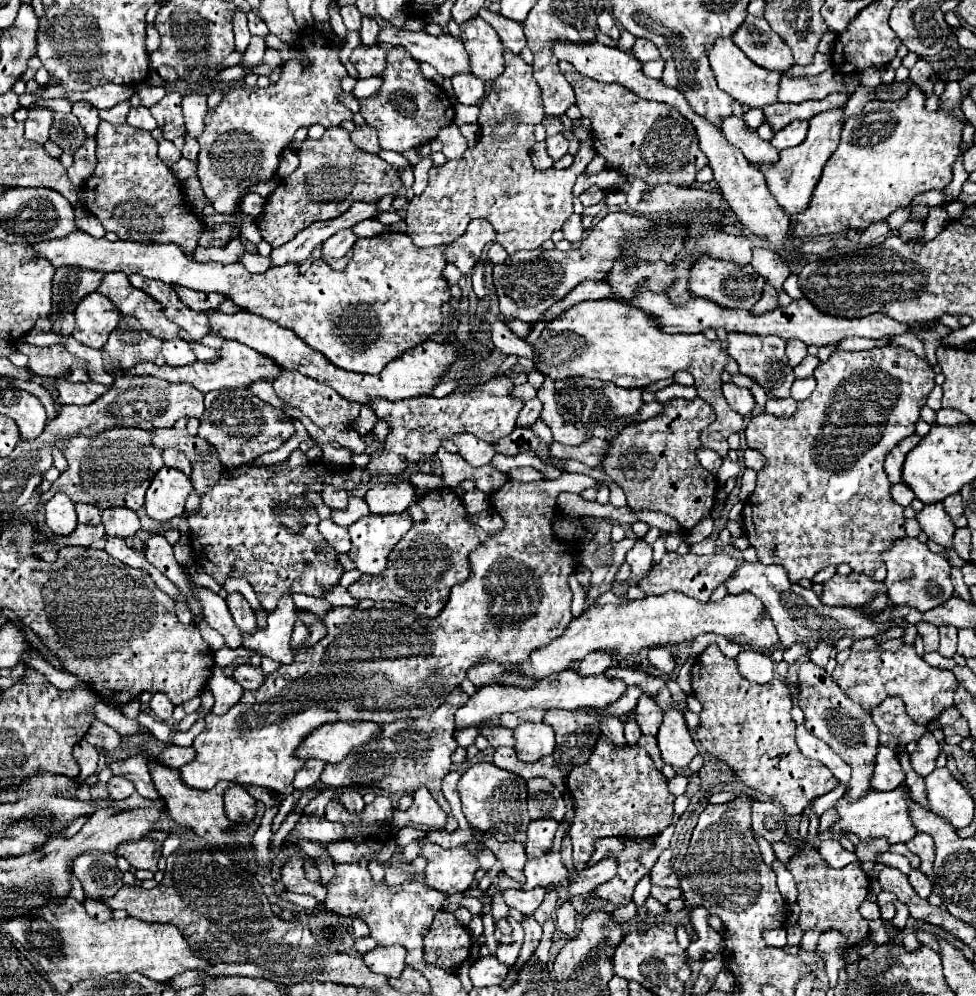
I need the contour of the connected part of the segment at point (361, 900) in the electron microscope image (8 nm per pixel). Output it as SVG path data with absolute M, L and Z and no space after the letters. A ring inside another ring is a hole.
M359 859L355 863L337 863L335 877L327 885L327 901L325 907L337 915L359 917L371 929L371 937L377 945L403 945L407 949L407 965L413 969L423 967L423 937L427 935L435 913L441 909L445 893L431 889L423 881L403 883L403 885L387 885L385 881L375 885L373 877L367 869L367 861Z

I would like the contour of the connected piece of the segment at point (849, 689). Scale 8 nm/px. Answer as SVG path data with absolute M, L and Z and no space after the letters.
M907 643L897 651L875 649L875 651L851 653L845 663L835 667L831 677L851 701L859 703L867 711L877 707L889 695L901 697L907 705L909 717L919 725L927 725L935 721L945 709L955 705L953 701L953 695L957 691L955 675L947 669L937 669L927 665L915 653L915 647Z

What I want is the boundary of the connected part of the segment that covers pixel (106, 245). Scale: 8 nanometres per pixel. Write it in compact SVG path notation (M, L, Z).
M83 231L69 233L63 239L55 241L41 241L35 245L35 251L45 255L53 267L85 267L95 271L119 271L125 275L139 273L149 279L157 279L169 285L183 285L195 291L203 293L219 293L231 299L237 307L243 311L249 311L259 317L267 317L269 321L295 331L299 339L303 339L311 349L323 353L333 365L355 371L355 373L379 373L387 363L401 357L407 349L427 341L431 335L435 335L441 329L443 317L441 317L441 305L451 299L449 285L443 277L443 269L447 265L445 261L445 247L427 247L421 249L413 245L411 237L407 233L395 233L387 231L371 239L357 239L355 255L347 263L343 271L333 271L323 259L317 259L311 263L311 267L305 273L299 273L299 267L295 263L287 263L281 267L271 267L265 273L249 273L241 263L221 265L221 263L197 263L189 259L175 243L139 243L133 239L117 239L111 243L109 239L101 237L95 239Z

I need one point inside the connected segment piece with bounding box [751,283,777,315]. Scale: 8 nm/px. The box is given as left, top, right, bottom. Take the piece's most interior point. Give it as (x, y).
(768, 301)

